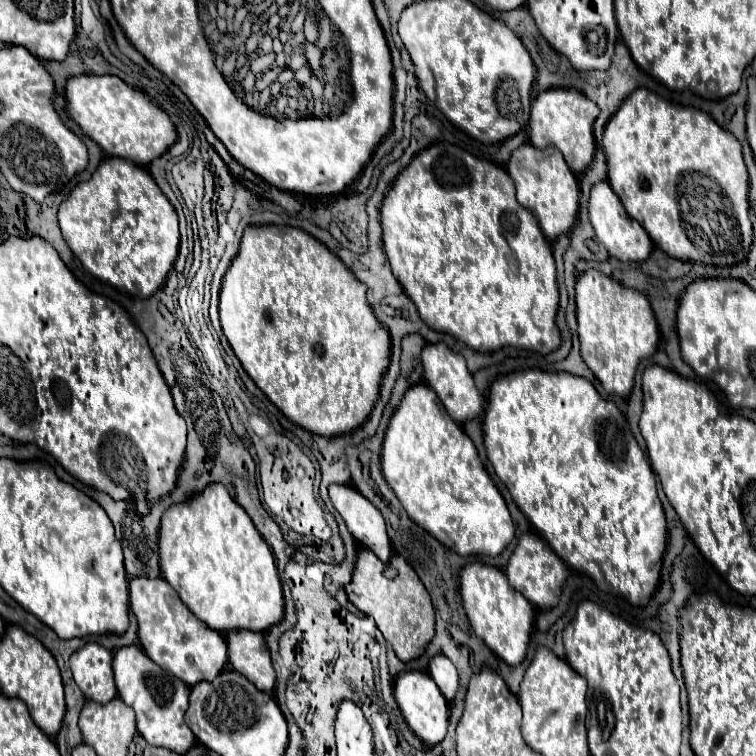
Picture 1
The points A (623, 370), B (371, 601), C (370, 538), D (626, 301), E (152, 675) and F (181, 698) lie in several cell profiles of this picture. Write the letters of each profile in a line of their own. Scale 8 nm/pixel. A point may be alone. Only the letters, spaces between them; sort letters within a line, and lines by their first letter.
A D
B
C
E F

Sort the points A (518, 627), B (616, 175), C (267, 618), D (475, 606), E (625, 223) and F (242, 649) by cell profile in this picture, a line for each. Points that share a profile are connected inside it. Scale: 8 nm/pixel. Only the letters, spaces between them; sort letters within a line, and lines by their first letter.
A D
B
C
E
F

